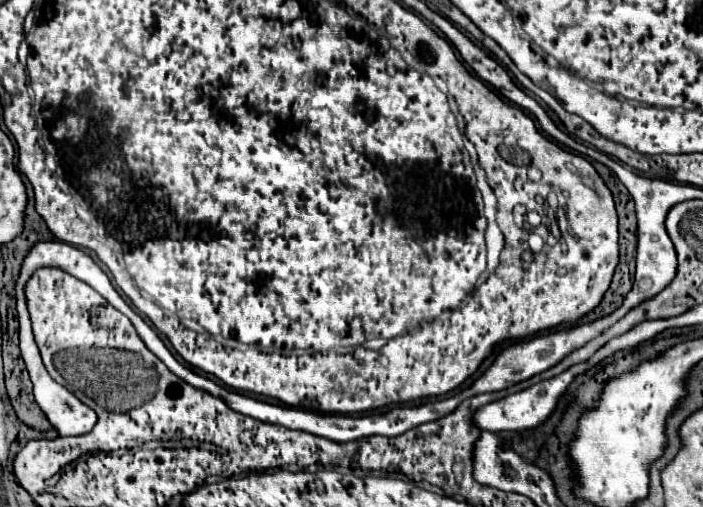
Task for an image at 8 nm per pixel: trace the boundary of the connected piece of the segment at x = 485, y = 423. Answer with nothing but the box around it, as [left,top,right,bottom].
[474,369,578,431]

